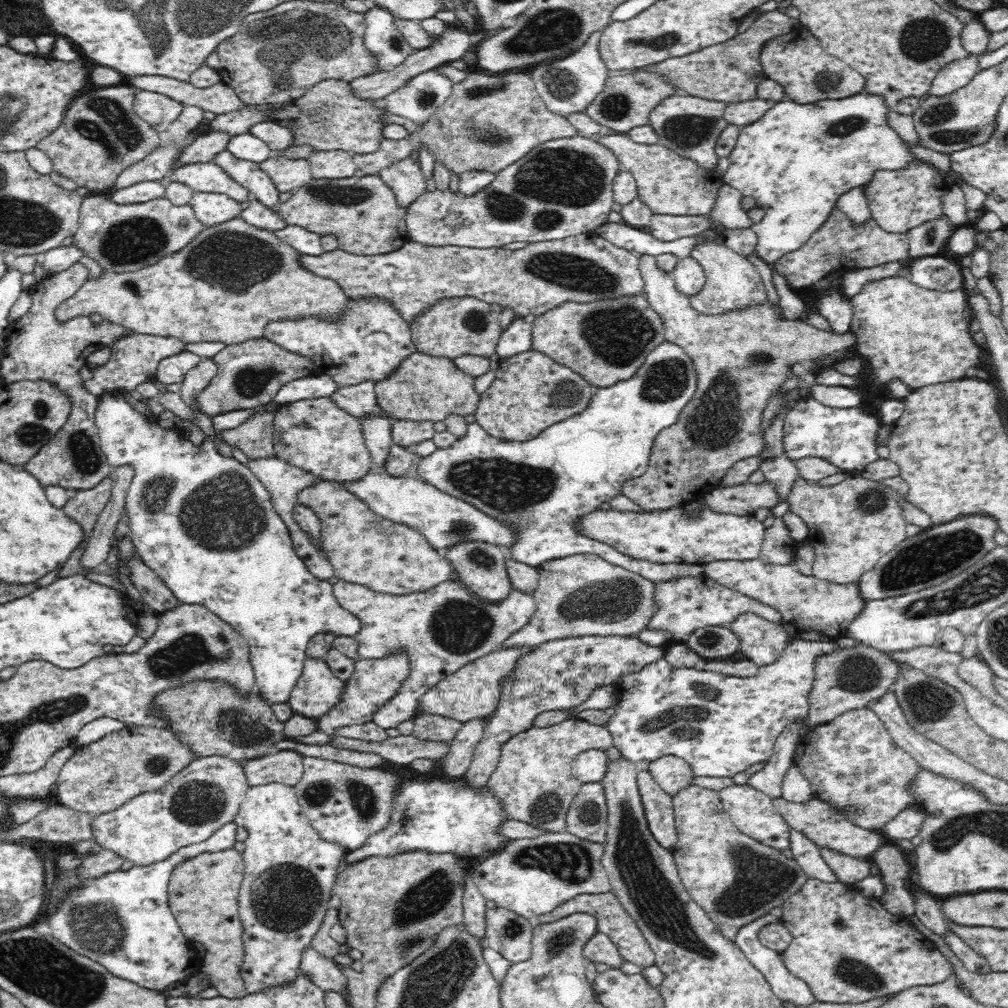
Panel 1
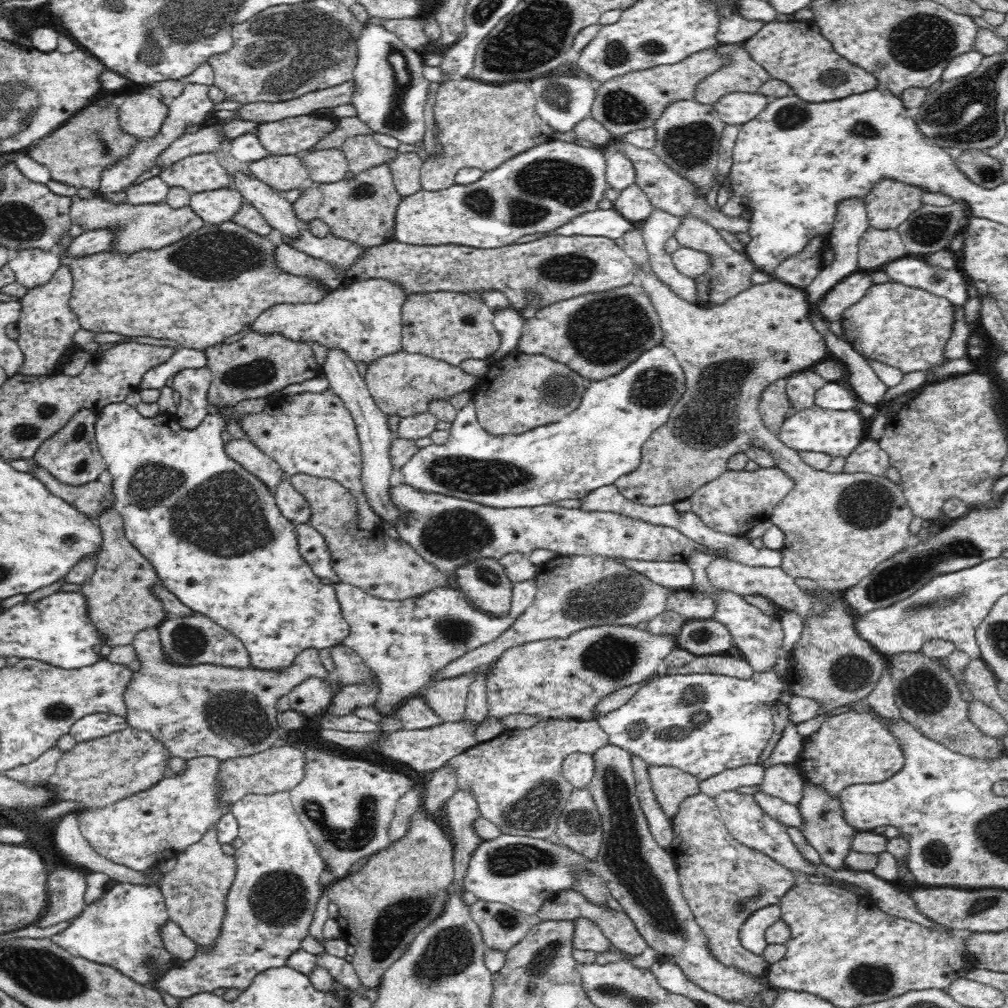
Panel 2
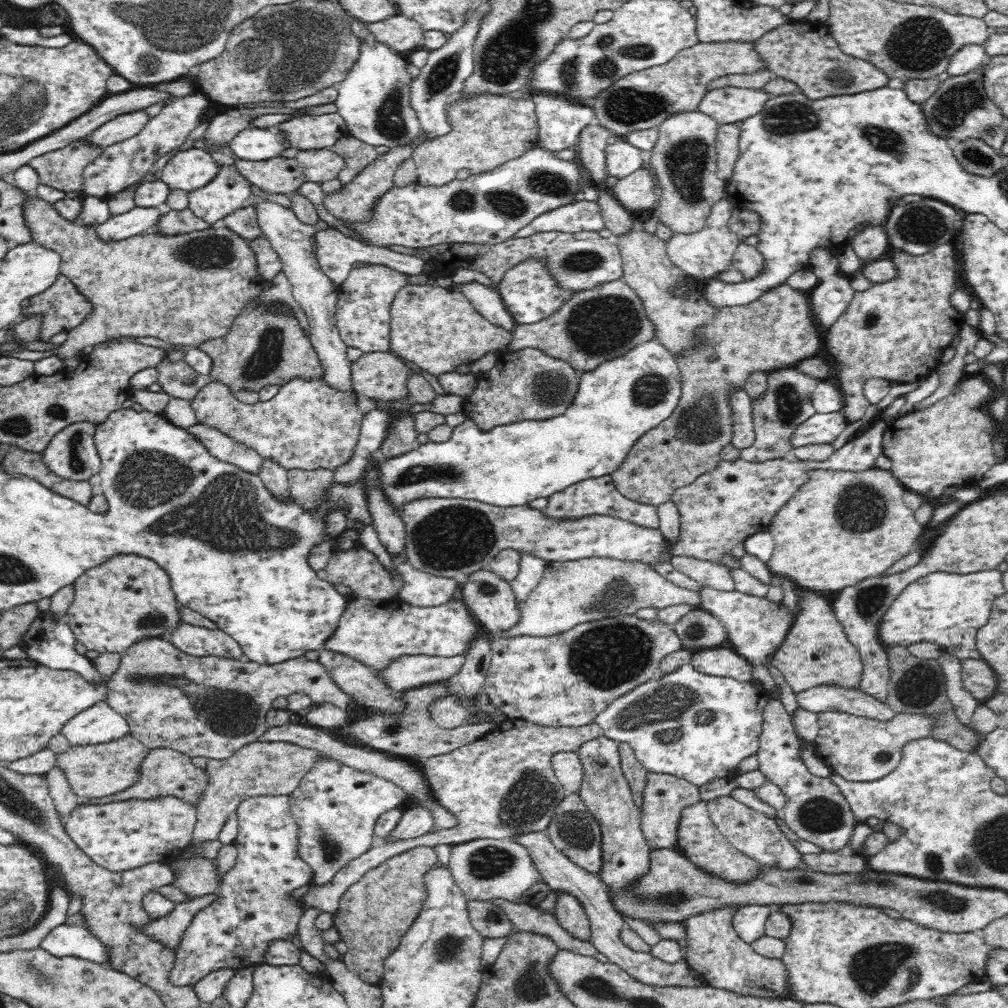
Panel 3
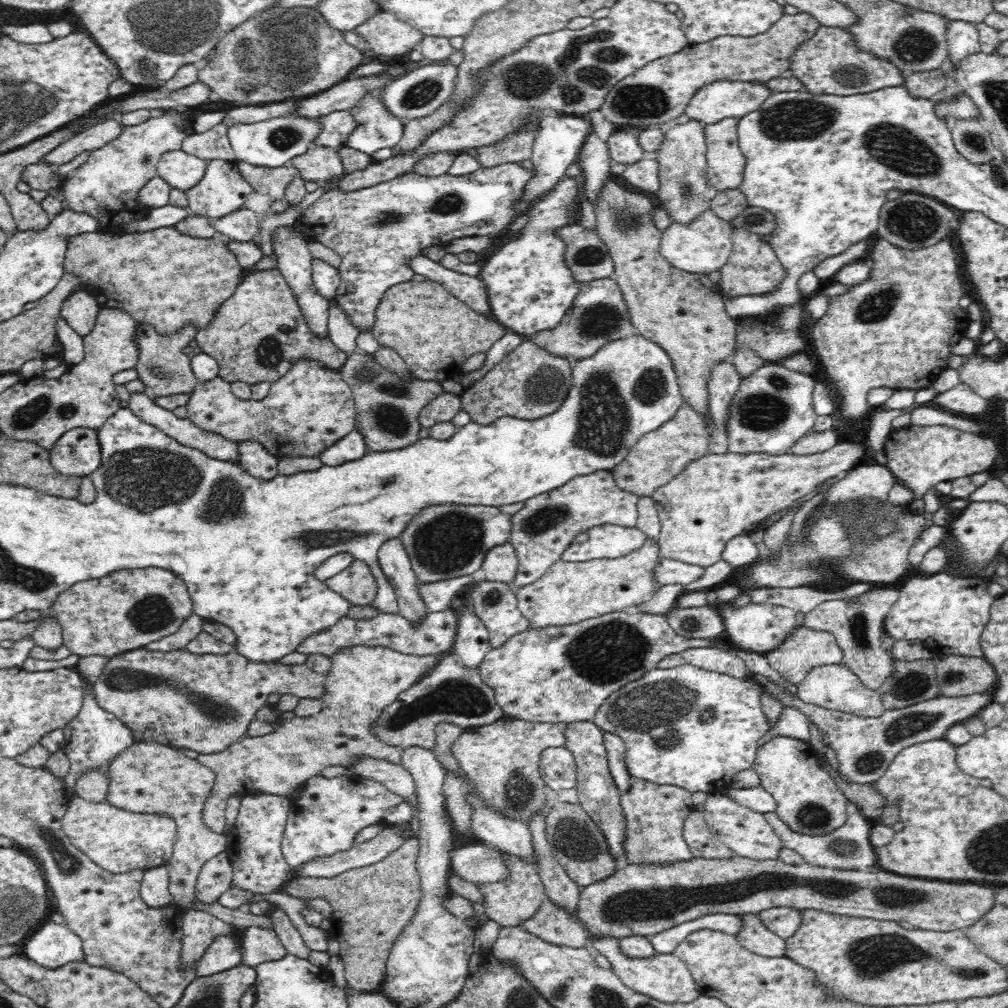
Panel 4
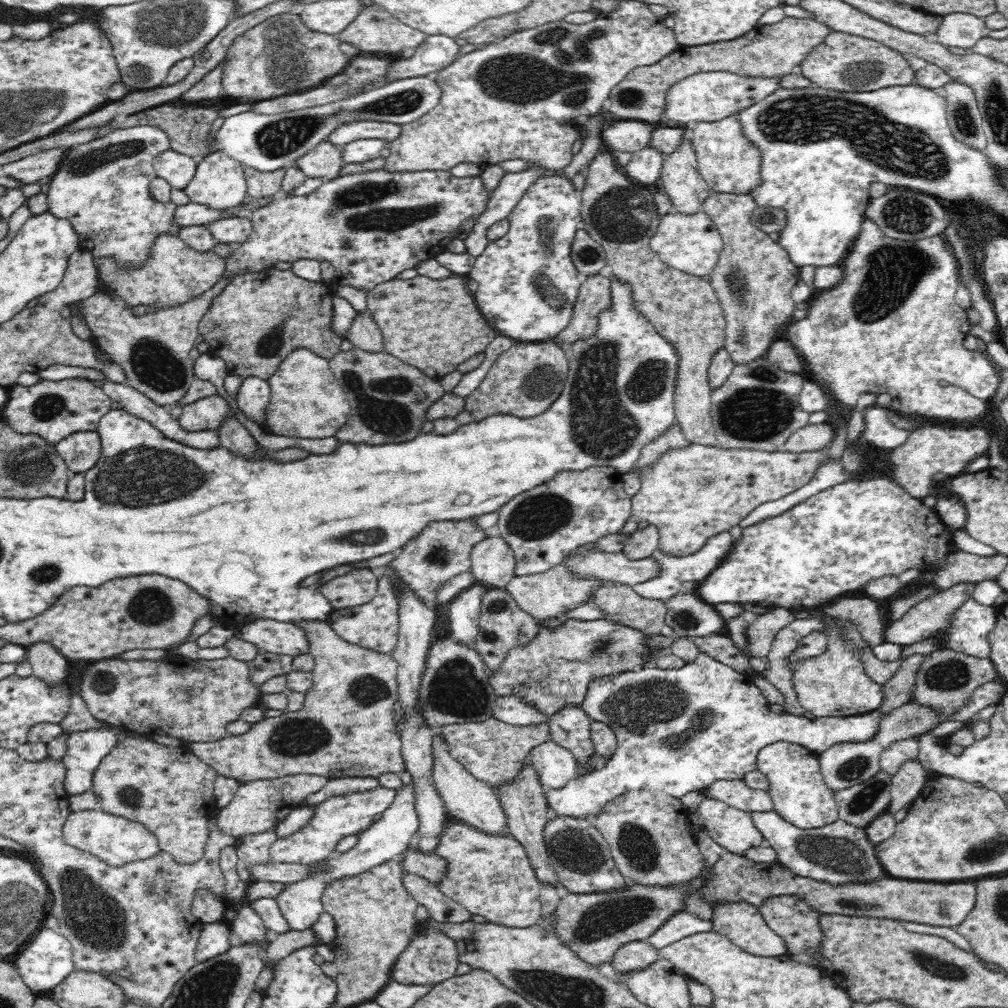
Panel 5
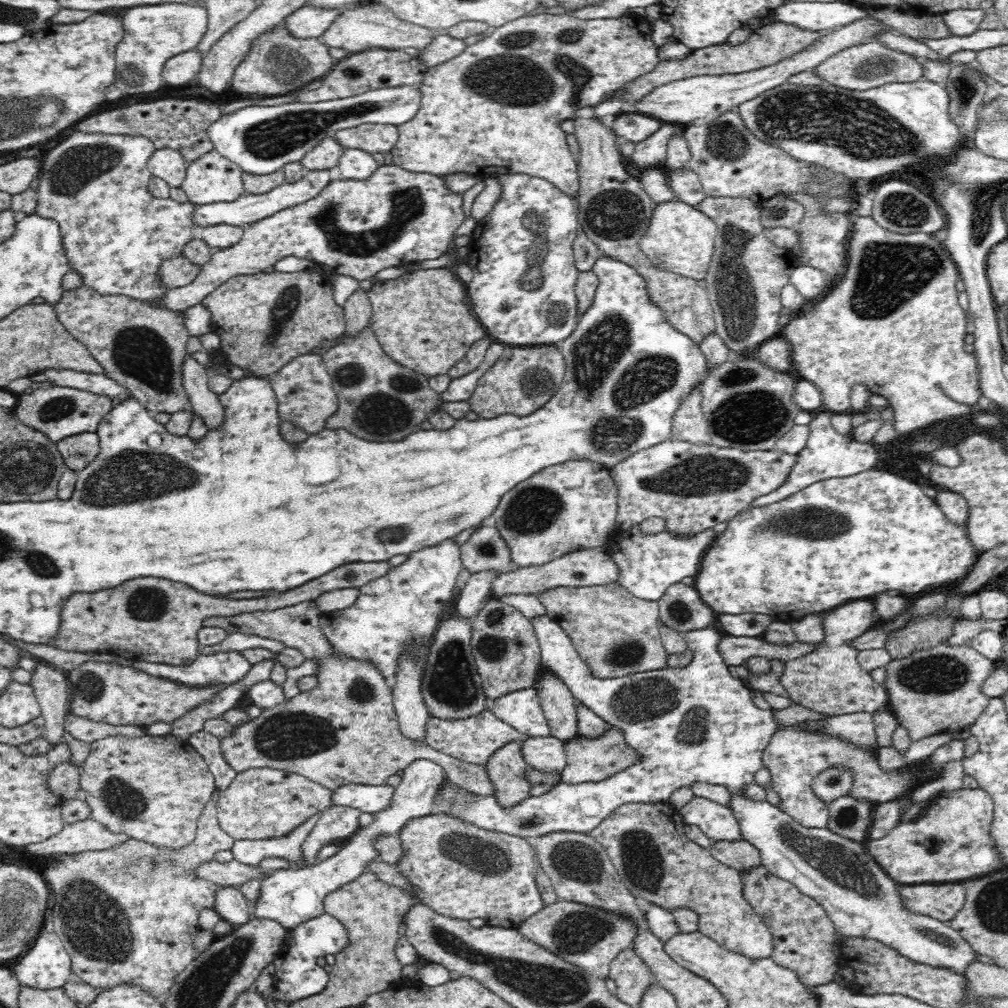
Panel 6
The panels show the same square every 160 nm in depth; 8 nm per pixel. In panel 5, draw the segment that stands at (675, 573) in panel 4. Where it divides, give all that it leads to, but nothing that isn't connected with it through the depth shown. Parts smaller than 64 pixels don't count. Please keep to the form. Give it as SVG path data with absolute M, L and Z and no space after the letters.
M588 551L585 555L568 556L563 561L579 576L601 578L602 581L630 587L648 582L663 573L663 566L657 558L630 560L623 552Z

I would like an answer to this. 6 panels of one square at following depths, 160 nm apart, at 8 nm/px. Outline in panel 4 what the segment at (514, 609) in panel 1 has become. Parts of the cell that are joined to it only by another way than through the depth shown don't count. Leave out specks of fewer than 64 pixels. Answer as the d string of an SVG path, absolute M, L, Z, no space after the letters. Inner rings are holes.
M599 470L592 474L577 476L566 482L560 488L539 494L525 500L526 506L512 517L511 545L516 549L518 566L517 573L511 586L516 589L530 586L547 573L552 564L560 560L560 554L572 544L576 534L600 526L600 524L612 524L636 527L638 522L638 496L634 493L620 489L615 483L612 470ZM452 609L431 612L429 611L420 621L412 623L398 613L382 613L370 619L356 619L344 616L330 628L308 637L306 642L297 650L306 655L325 655L328 657L362 646L364 648L388 648L398 653L414 654L417 656L442 656L451 653L454 648L458 630L458 616Z

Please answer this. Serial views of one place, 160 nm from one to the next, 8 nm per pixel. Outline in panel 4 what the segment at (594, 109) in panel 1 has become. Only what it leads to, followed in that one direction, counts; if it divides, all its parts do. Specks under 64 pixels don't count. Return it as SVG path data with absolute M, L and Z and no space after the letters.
M807 12L786 14L770 30L753 37L719 36L700 44L690 44L679 53L650 61L616 83L599 109L612 125L631 126L635 131L660 127L677 120L688 108L699 88L716 81L759 80L766 82L788 75L788 56L800 42L817 33L820 22Z

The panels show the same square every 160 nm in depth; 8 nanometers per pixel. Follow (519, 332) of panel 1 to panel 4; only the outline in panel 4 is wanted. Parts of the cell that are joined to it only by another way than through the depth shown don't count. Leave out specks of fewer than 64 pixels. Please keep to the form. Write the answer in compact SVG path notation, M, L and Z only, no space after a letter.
M424 255L408 258L408 268L415 274L427 276L430 281L444 285L448 292L459 298L478 314L493 319L491 304L486 285L478 277L468 276L444 268L441 262L435 262Z

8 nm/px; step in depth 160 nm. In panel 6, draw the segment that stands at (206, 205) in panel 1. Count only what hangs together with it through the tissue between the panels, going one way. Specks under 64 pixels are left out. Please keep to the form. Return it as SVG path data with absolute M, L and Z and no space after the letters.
M213 149L188 163L181 189L196 205L234 202L244 195L242 174L240 166Z

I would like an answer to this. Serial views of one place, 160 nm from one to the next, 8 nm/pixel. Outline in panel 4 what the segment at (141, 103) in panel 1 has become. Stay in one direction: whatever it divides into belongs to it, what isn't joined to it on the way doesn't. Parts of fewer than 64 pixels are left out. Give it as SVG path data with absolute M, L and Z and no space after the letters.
M120 118L108 119L88 130L83 130L75 134L67 142L60 144L55 150L43 156L45 162L50 164L66 164L72 158L76 158L78 154L90 153L108 146L112 140L120 138L122 132L128 128L121 124Z

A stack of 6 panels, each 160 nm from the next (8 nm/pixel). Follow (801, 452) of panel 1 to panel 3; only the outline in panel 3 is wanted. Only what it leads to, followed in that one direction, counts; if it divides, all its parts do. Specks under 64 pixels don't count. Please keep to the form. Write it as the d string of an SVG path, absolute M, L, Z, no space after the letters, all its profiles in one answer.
M842 410L838 412L816 412L802 422L790 436L791 448L815 444L830 444L848 428L849 420Z

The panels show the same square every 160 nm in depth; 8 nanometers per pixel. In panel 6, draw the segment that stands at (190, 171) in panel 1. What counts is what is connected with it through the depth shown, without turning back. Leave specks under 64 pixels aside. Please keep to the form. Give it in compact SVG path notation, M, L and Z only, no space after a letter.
M162 148L150 157L148 171L151 177L164 180L171 188L181 187L186 179L188 163L179 151Z

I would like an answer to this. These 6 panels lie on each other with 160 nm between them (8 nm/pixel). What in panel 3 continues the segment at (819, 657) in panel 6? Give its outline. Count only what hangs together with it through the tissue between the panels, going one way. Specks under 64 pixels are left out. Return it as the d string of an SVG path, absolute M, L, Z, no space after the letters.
M832 685L817 686L798 693L796 702L800 708L813 713L843 712L879 722L890 722L897 716L887 703L880 702L865 691Z

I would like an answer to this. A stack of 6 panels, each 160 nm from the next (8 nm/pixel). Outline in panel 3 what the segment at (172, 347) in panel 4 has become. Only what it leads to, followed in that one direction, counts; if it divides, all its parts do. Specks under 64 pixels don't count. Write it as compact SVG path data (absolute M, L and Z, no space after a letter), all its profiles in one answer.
M164 359L158 369L158 383L171 397L194 401L197 394L209 384L207 376L196 372L186 361L170 363Z

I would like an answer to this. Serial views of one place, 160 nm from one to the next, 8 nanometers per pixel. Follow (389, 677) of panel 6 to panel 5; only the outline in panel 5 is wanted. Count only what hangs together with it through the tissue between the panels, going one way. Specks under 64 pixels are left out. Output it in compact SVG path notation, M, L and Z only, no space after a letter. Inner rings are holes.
M474 517L430 522L414 538L410 538L402 548L393 551L396 558L391 562L403 577L402 583L408 583L424 603L435 608L438 603L438 590L450 578L470 570L471 550L486 537L488 537L486 531L478 526ZM384 568L379 572L378 594L371 602L361 606L349 607L346 609L334 609L334 614L328 618L328 623L335 633L348 643L374 650L376 652L390 654L397 644L398 630L398 610L399 603L395 586L398 579L391 578L390 569Z

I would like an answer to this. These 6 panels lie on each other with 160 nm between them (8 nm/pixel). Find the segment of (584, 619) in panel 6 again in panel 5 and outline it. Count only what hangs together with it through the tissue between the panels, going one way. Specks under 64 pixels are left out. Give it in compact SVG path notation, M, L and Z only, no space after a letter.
M618 583L600 587L594 602L606 612L606 619L632 627L645 634L675 636L666 625L668 613L663 601L639 596L632 587Z

